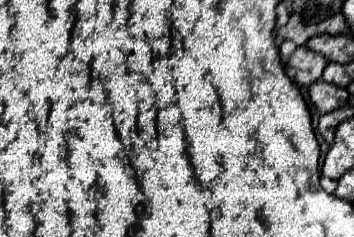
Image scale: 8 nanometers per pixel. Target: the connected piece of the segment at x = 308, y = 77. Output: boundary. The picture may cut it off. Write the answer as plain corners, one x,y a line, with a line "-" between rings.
299,46
285,64
287,68
295,70
294,82
299,87
307,88
321,78
323,68
327,66
325,56
309,50
307,46

